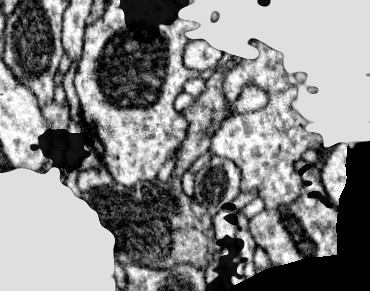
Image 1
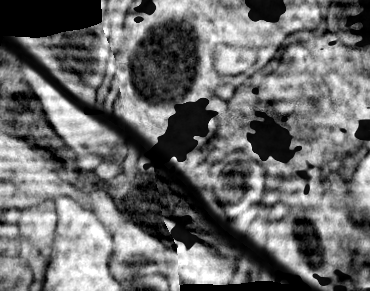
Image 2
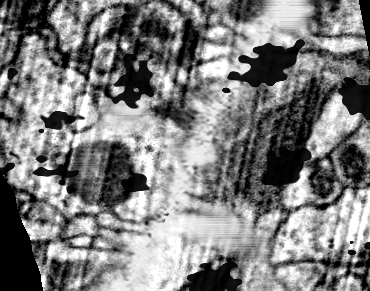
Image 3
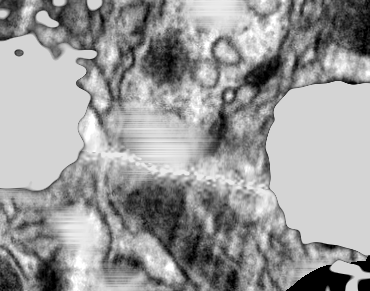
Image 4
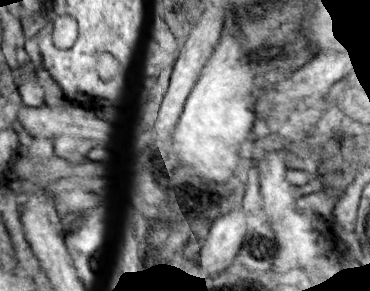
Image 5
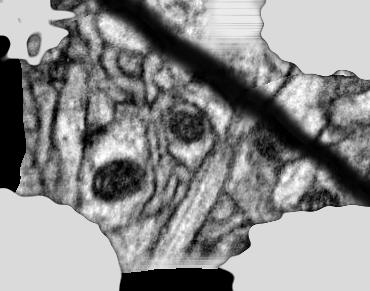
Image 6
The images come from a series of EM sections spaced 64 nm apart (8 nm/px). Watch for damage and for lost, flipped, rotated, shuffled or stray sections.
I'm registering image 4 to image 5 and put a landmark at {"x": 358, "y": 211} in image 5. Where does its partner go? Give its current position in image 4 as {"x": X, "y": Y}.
{"x": 19, "y": 268}

